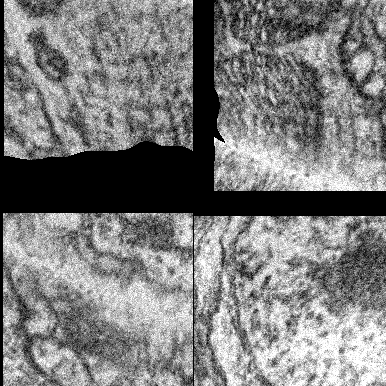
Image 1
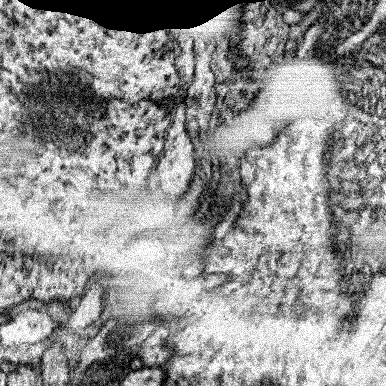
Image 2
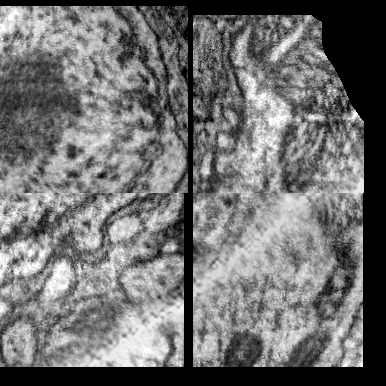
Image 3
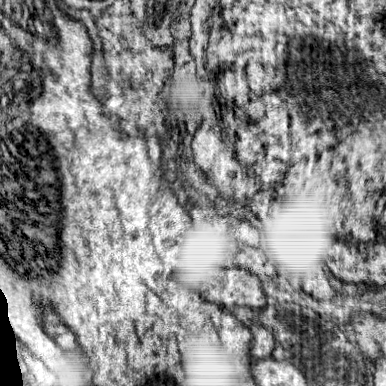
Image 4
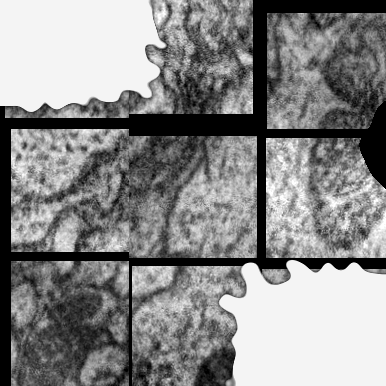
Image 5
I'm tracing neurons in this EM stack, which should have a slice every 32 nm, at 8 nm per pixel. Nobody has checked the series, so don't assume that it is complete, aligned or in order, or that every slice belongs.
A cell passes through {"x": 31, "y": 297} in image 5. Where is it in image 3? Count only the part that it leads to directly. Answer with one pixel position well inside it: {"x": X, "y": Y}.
{"x": 18, "y": 342}

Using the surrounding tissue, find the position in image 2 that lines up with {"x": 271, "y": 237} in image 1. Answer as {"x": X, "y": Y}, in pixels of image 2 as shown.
{"x": 155, "y": 75}

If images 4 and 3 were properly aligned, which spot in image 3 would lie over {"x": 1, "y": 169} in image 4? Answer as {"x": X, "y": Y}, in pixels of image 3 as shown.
{"x": 336, "y": 154}

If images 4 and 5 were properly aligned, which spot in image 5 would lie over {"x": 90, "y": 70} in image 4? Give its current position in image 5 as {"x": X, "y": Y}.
{"x": 281, "y": 56}

